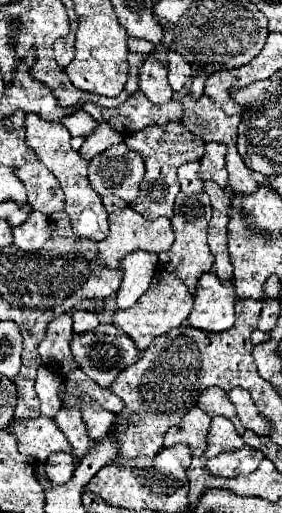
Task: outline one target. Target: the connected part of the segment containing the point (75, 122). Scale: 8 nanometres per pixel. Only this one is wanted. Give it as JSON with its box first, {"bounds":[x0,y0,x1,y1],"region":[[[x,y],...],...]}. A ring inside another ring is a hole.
{"bounds":[62,110,96,136],"region":[[[76,110],[74,114],[62,118],[62,124],[74,136],[86,136],[86,134],[90,134],[96,128],[96,120],[88,112],[84,112],[84,110]]]}

